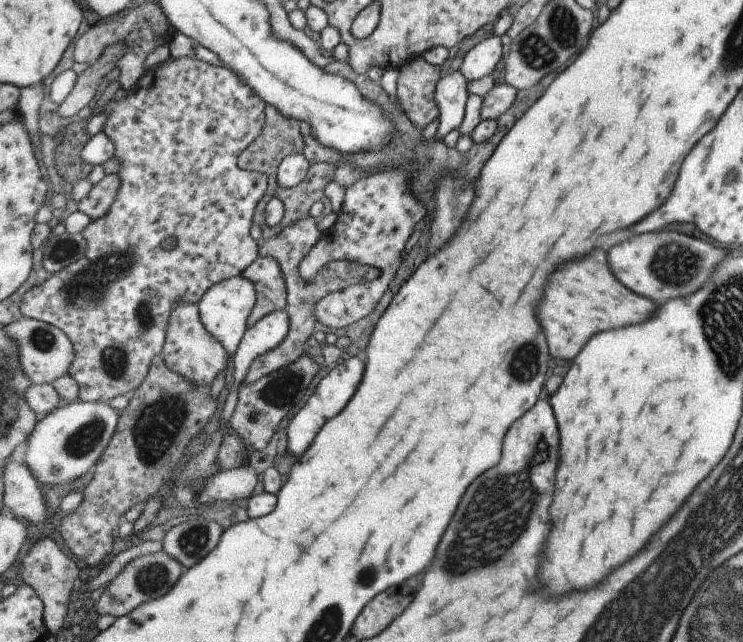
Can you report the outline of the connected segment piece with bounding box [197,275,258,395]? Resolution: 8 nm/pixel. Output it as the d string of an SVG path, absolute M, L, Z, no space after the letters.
M239 275L226 281L220 282L212 286L203 296L202 301L197 304L200 308L202 321L206 329L210 331L219 342L223 343L223 347L229 354L229 366L225 368L225 381L223 384L223 395L227 393L232 384L232 375L234 368L234 356L242 341L243 335L247 332L249 327L249 320L256 302L258 301L258 291L256 290L255 283L248 279L245 275Z

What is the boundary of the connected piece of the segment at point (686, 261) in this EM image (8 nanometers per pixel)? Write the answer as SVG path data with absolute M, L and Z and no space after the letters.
M667 230L637 234L613 246L607 254L607 262L615 278L629 290L635 290L636 295L653 301L656 306L661 306L671 298L681 298L695 292L707 282L707 276L711 276L711 272L719 262L723 262L723 258L725 252L721 248L693 236Z

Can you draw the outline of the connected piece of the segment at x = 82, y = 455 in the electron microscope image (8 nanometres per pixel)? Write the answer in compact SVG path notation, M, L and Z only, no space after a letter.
M79 399L40 417L27 440L24 462L43 486L59 486L85 476L110 445L121 416L112 402L86 403Z

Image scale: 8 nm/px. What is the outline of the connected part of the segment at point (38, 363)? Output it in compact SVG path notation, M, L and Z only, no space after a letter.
M23 316L23 318L7 325L6 329L20 346L22 367L34 384L52 384L58 378L70 374L71 365L76 359L76 350L74 342L59 327L45 321Z

